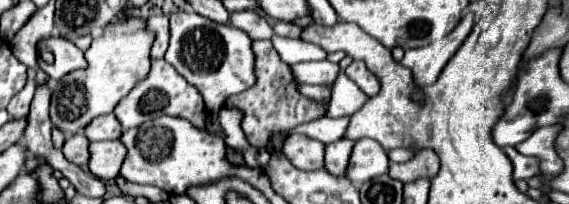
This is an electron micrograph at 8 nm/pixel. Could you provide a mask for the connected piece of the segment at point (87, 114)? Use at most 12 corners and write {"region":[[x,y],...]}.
{"region":[[144,18],[112,22],[88,68],[54,82],[50,120],[80,132],[150,72]]}

